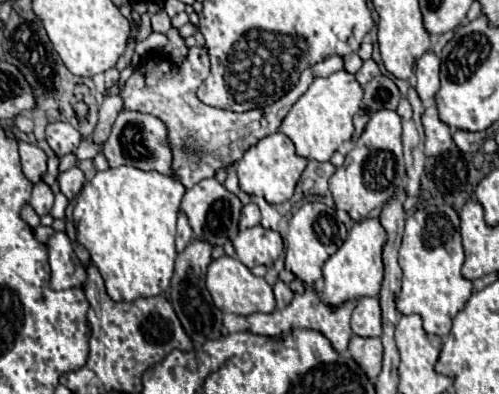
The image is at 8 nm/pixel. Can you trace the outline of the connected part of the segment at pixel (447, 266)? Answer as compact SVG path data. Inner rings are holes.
M433 205L431 209L417 209L407 217L403 243L399 249L399 265L403 269L403 289L397 297L397 309L403 315L417 313L423 317L427 333L447 337L453 325L453 317L465 307L473 293L473 281L461 275L465 261L459 215L449 205Z

